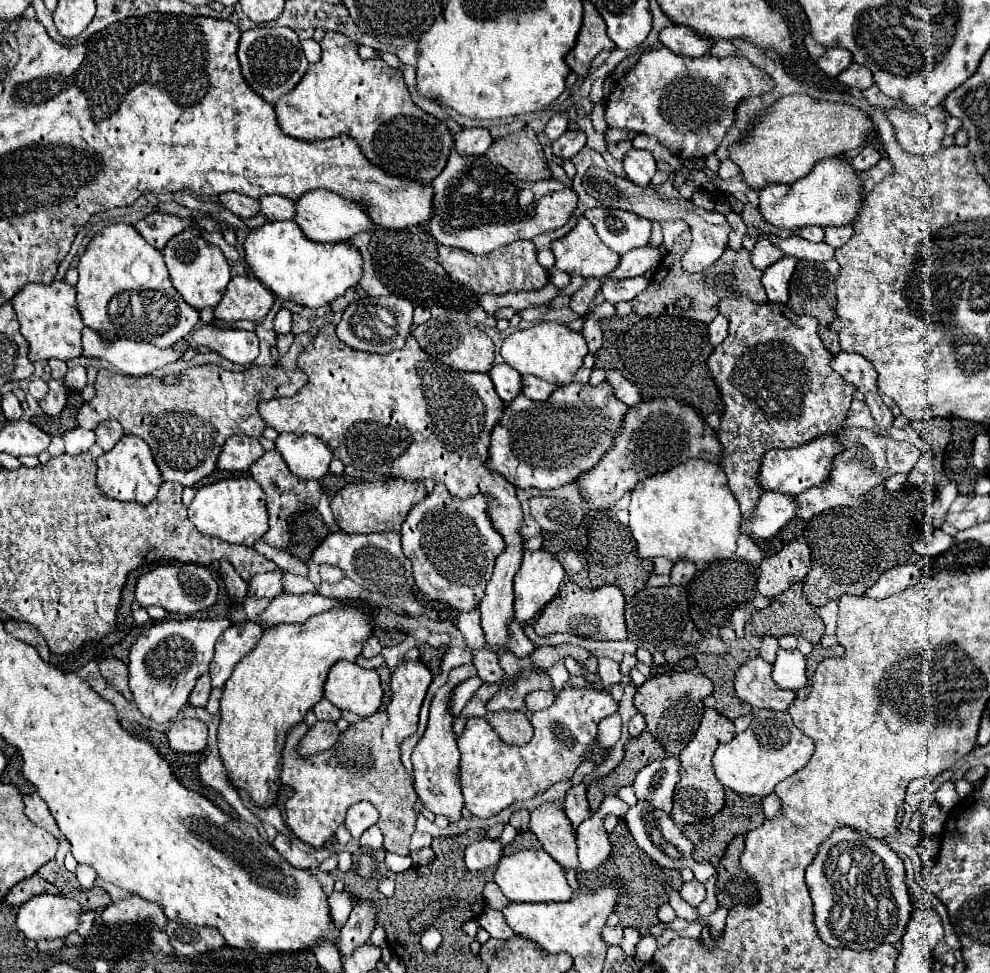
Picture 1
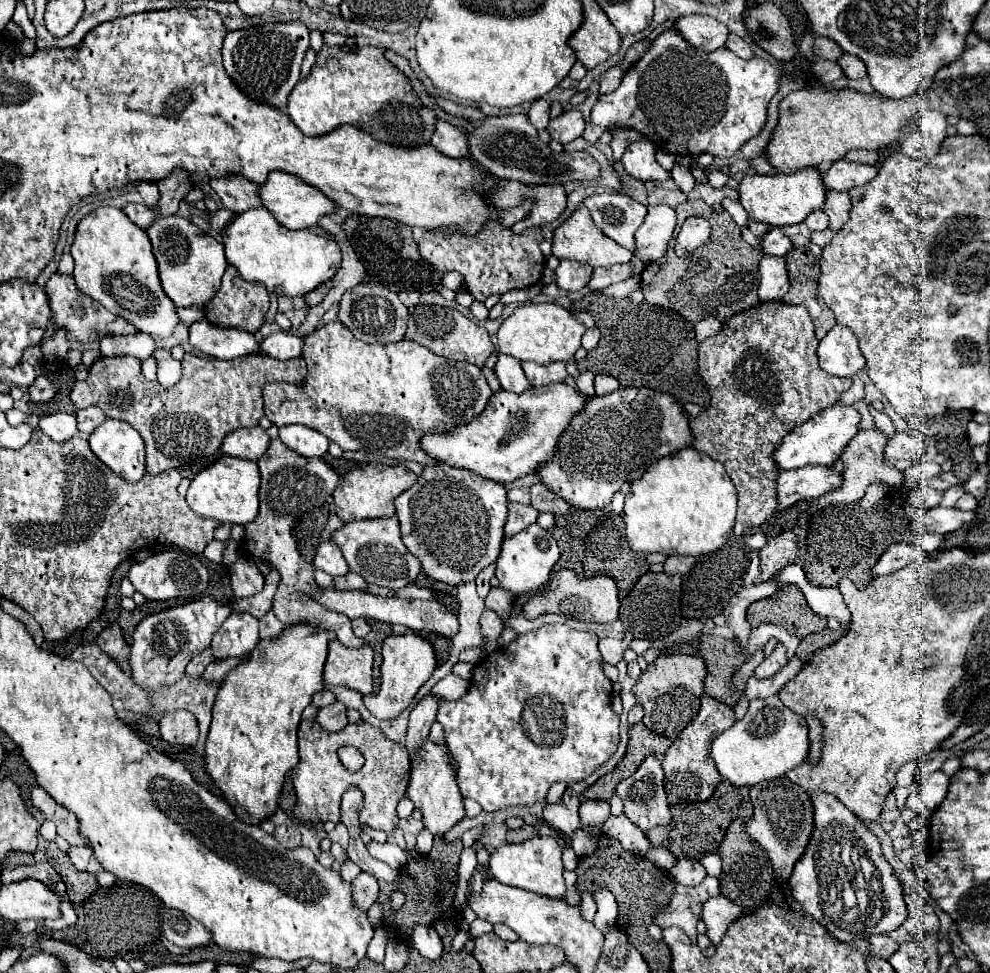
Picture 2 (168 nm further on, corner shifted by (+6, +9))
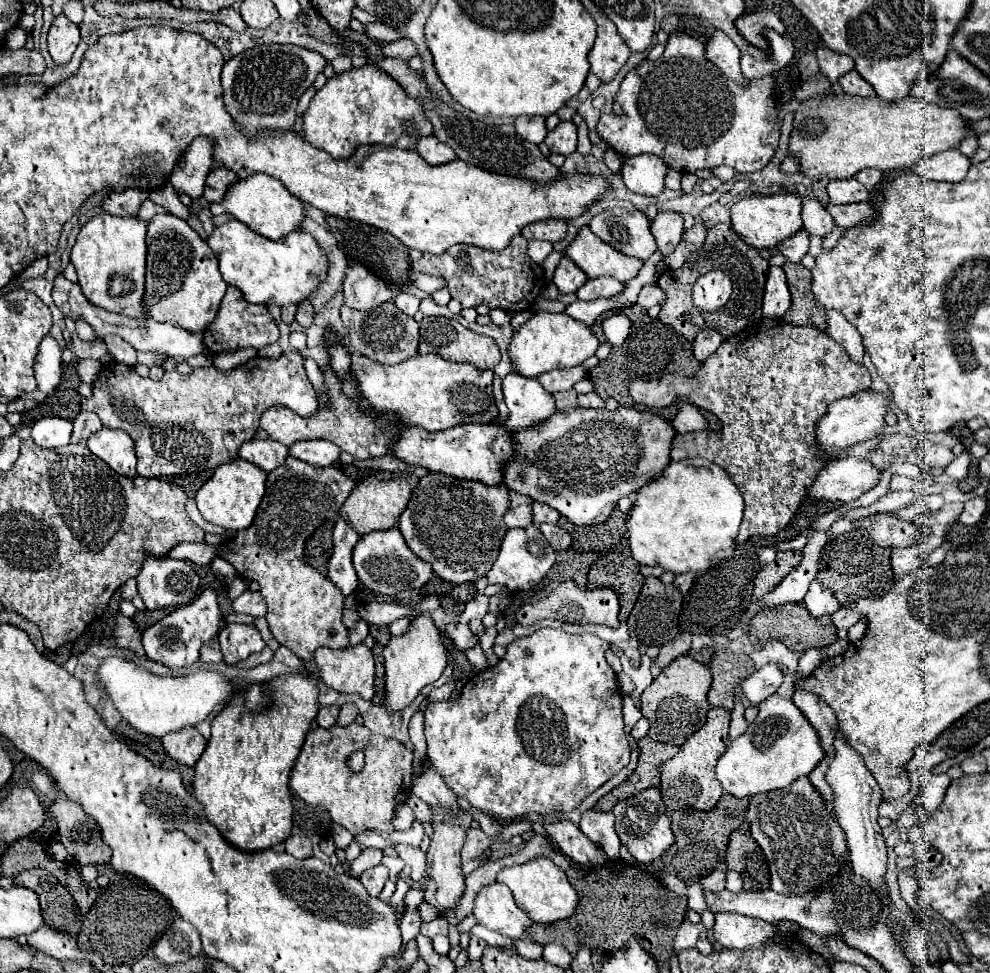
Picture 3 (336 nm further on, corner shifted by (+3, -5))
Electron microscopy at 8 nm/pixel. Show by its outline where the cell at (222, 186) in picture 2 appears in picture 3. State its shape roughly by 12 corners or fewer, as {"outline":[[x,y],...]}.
{"outline":[[216,168],[208,174],[204,198],[218,202],[238,182],[236,172]]}

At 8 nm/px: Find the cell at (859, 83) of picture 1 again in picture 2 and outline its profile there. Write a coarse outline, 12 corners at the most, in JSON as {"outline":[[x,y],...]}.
{"outline":[[849,54],[839,58],[847,78],[867,76],[865,64]]}

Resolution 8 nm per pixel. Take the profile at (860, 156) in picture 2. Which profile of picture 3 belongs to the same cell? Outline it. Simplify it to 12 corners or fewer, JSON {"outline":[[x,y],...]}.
{"outline":[[862,170],[856,180],[872,190],[882,180],[880,170]]}

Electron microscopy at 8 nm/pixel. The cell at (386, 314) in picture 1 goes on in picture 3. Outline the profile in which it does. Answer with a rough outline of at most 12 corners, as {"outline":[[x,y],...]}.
{"outline":[[392,300],[342,306],[352,346],[380,364],[416,356],[418,322]]}

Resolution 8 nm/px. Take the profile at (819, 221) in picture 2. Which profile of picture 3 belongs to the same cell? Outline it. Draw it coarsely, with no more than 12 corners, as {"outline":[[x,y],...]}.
{"outline":[[802,198],[804,230],[826,236],[832,232],[832,216],[812,198]]}

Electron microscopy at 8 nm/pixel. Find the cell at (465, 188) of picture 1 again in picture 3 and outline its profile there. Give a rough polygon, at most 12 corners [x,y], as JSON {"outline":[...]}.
{"outline":[[550,218],[522,228],[532,240],[558,242],[566,236],[566,220]]}

